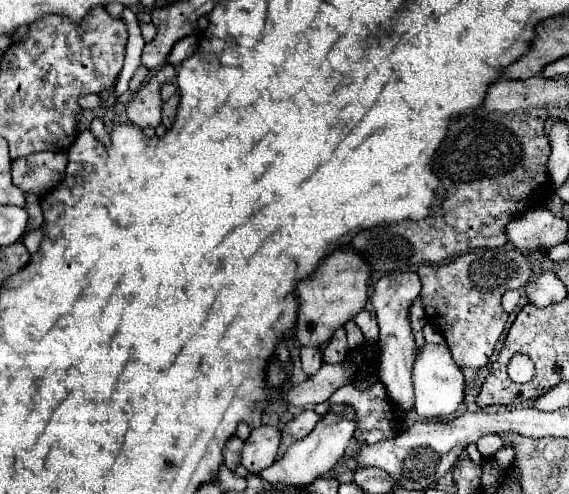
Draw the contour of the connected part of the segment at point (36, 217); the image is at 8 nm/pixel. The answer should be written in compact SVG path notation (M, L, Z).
M28 193L28 203L26 203L26 211L28 211L28 215L30 215L30 227L34 227L32 223L36 223L36 227L44 221L44 217L42 217L42 207L40 207L40 199L34 195L34 193Z

